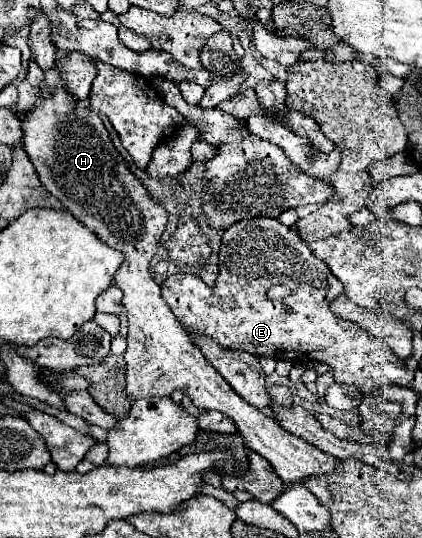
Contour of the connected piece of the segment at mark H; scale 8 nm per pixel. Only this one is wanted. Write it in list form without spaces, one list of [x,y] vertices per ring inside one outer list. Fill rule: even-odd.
[[[57,51],[57,65],[45,71],[45,81],[41,83],[43,97],[39,105],[21,119],[23,147],[33,161],[43,187],[105,245],[125,255],[113,281],[123,291],[129,323],[127,351],[123,355],[127,363],[127,395],[131,399],[167,397],[177,387],[185,387],[187,395],[195,401],[195,407],[215,409],[231,417],[239,433],[245,437],[245,445],[265,457],[285,485],[301,483],[313,475],[335,473],[339,467],[337,457],[291,435],[275,419],[267,419],[267,415],[259,415],[255,407],[243,403],[243,399],[227,387],[225,379],[219,377],[213,365],[193,345],[189,333],[167,307],[161,297],[161,287],[153,281],[149,263],[161,245],[169,213],[131,173],[123,155],[111,143],[101,117],[85,101],[73,99],[63,89],[57,67],[67,55],[69,53],[65,51]]]

